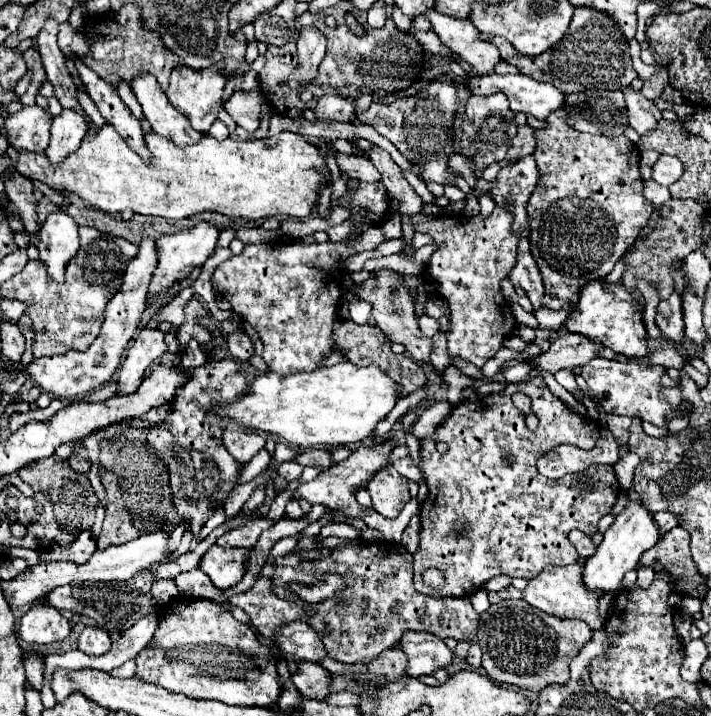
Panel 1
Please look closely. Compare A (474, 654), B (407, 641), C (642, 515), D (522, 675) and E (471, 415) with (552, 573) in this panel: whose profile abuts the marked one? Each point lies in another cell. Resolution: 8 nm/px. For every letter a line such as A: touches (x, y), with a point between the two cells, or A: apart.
A: apart
B: apart
C: touches (584, 582)
D: touches (555, 615)
E: touches (552, 565)

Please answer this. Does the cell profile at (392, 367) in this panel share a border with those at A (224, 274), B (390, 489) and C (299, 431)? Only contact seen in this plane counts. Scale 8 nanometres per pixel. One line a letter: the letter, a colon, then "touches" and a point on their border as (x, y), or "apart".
A: touches (332, 334)
B: apart
C: touches (382, 371)

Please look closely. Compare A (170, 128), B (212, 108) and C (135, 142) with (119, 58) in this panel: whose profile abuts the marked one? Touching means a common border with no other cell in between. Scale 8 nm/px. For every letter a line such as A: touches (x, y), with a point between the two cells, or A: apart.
A: touches (153, 76)
B: touches (169, 77)
C: touches (96, 73)

